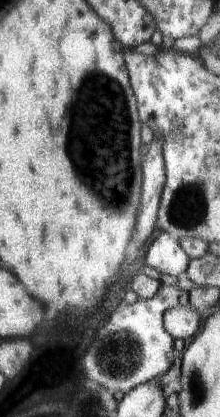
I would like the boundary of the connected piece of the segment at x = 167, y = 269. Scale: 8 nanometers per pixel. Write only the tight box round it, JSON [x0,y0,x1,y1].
[145,233,189,278]

